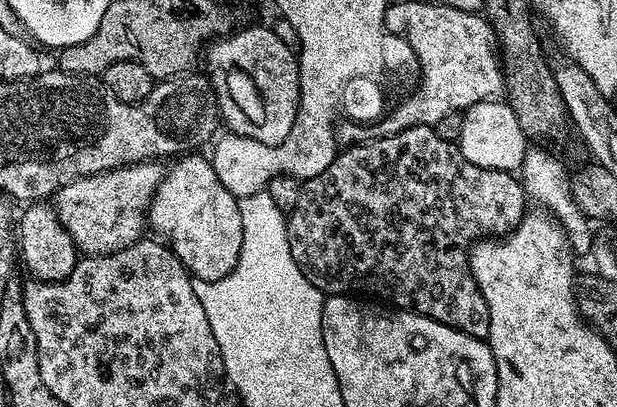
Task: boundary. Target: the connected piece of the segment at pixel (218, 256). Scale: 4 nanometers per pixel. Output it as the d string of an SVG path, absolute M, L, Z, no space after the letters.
M192 152L189 158L173 164L161 177L156 197L149 207L149 225L175 252L192 275L207 282L226 276L238 264L242 252L242 216L240 203L218 180L211 161Z

